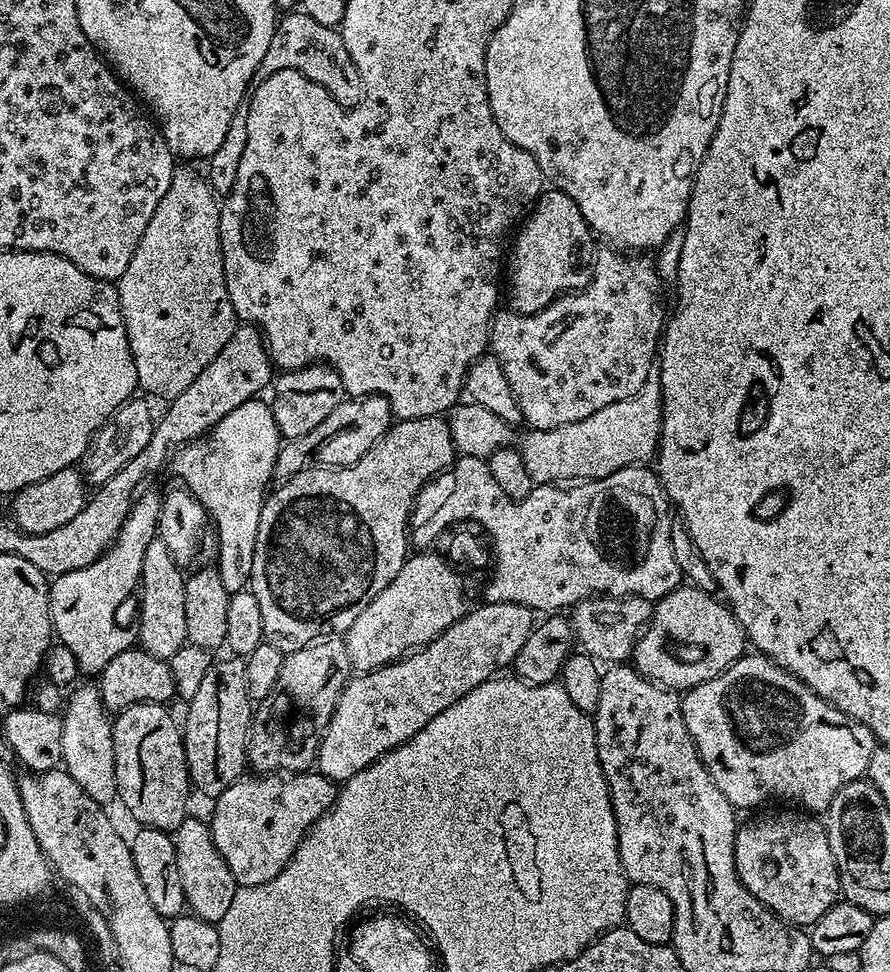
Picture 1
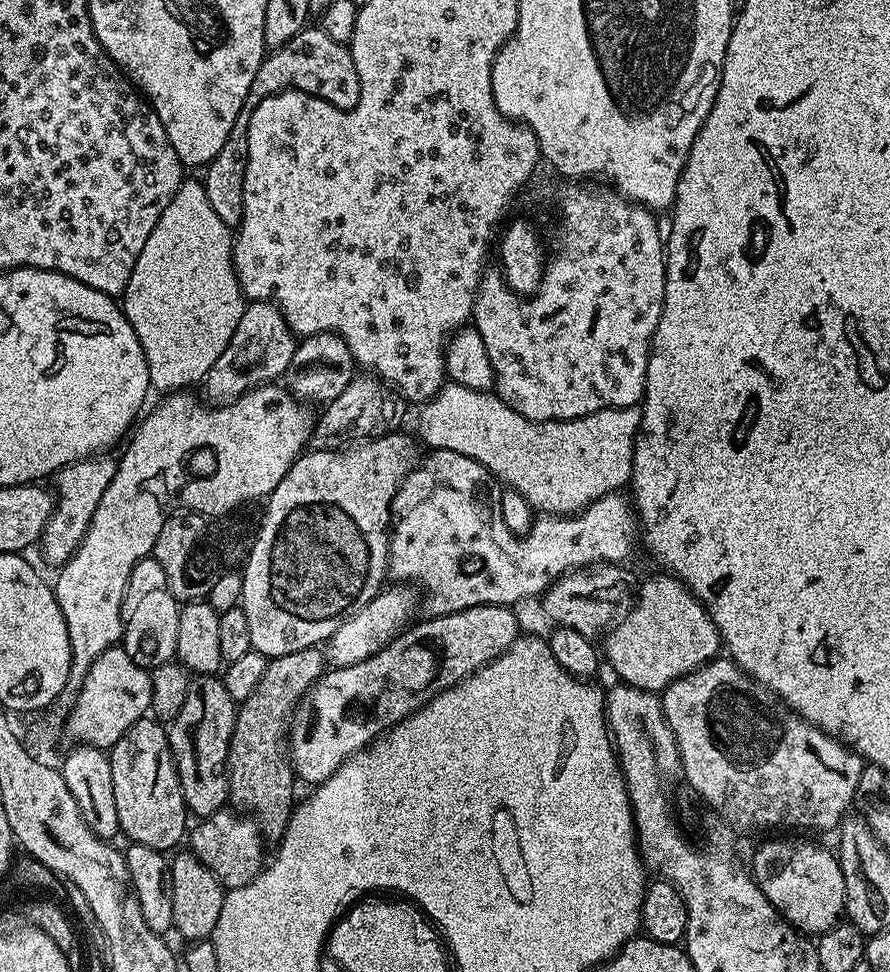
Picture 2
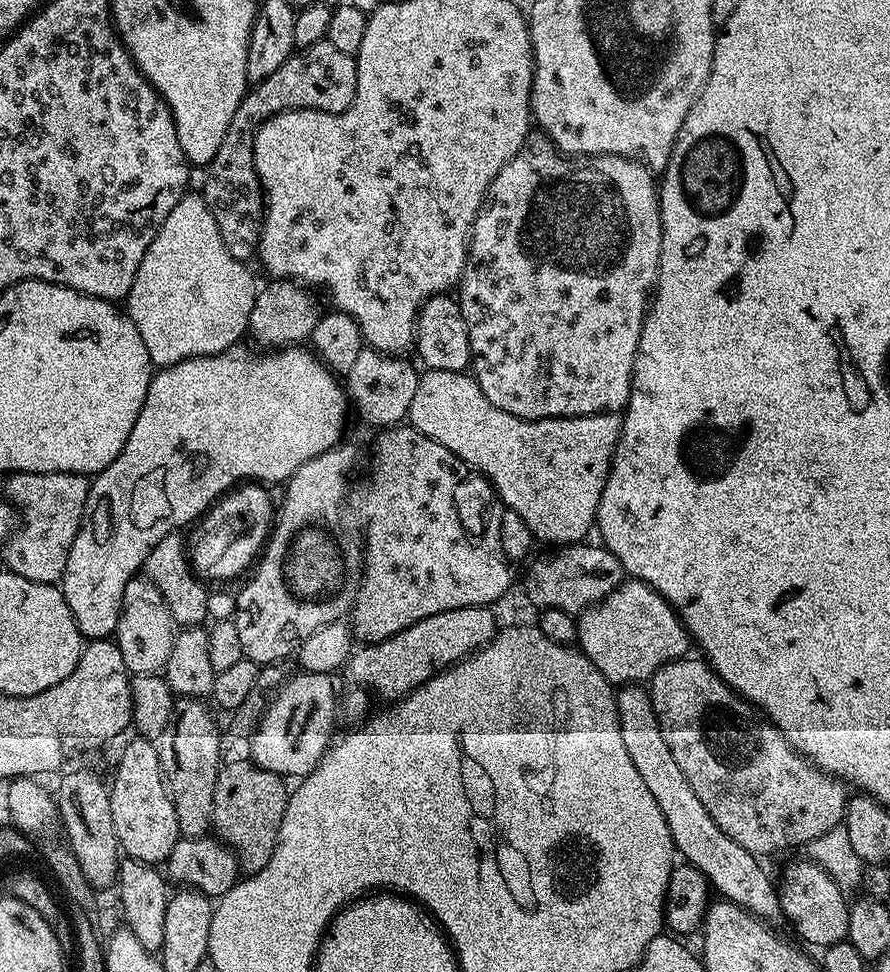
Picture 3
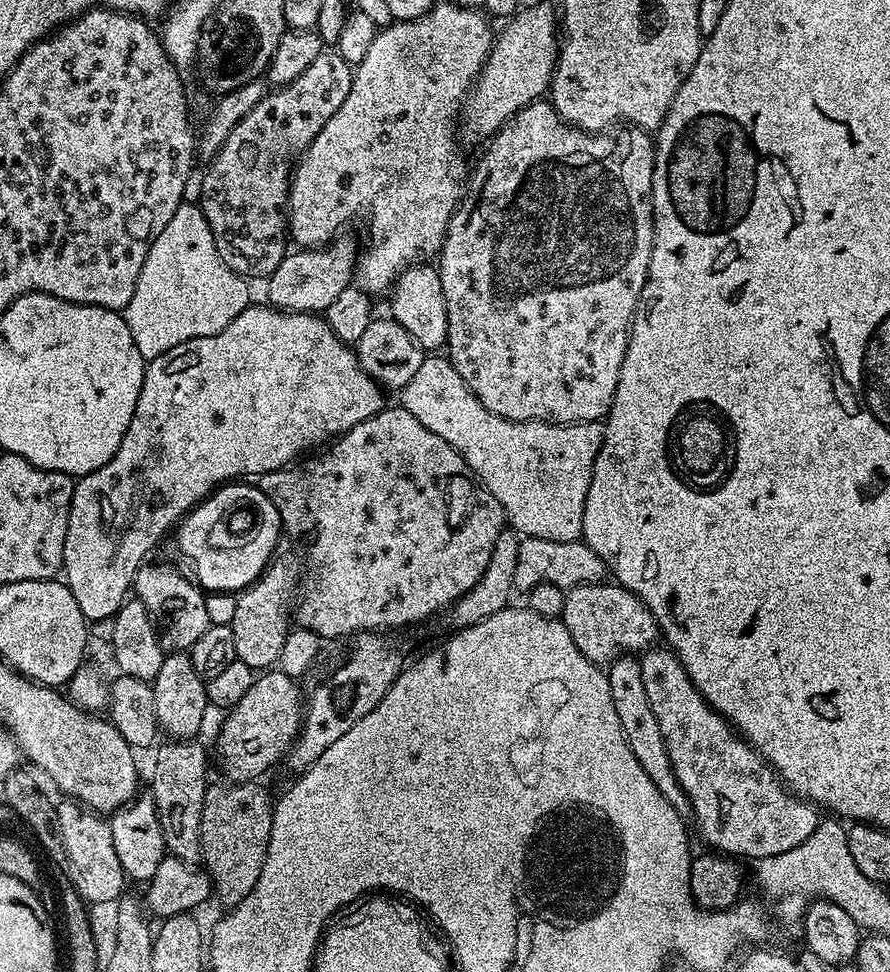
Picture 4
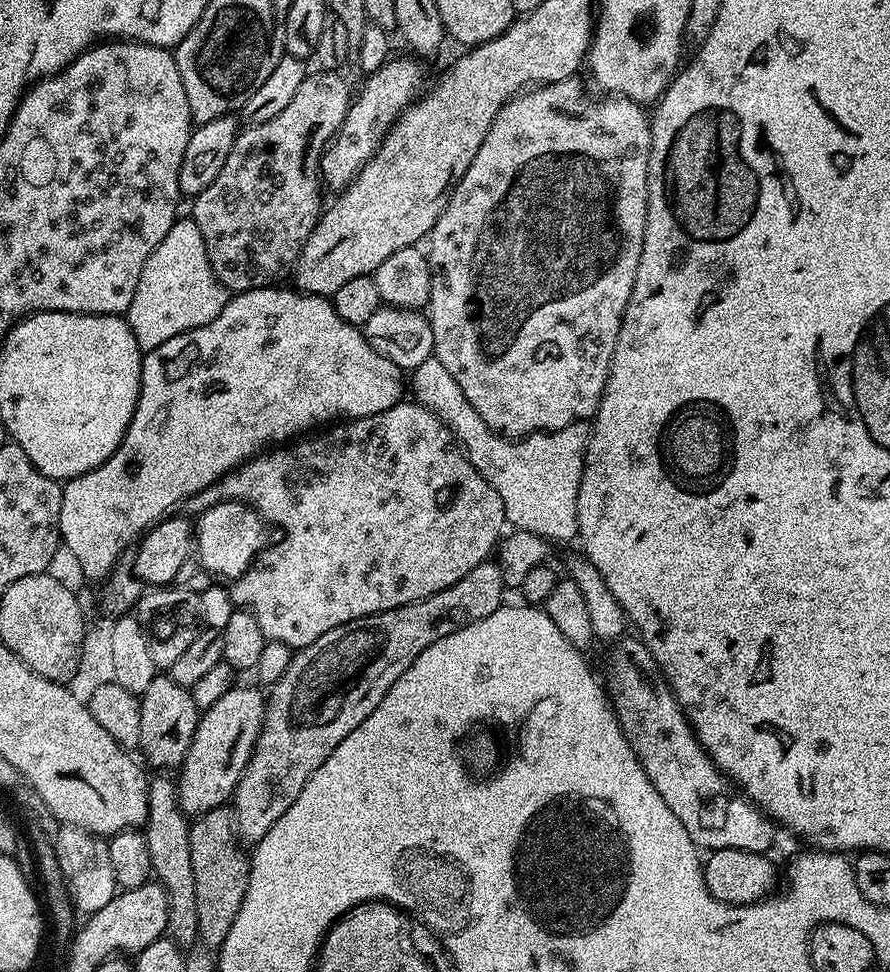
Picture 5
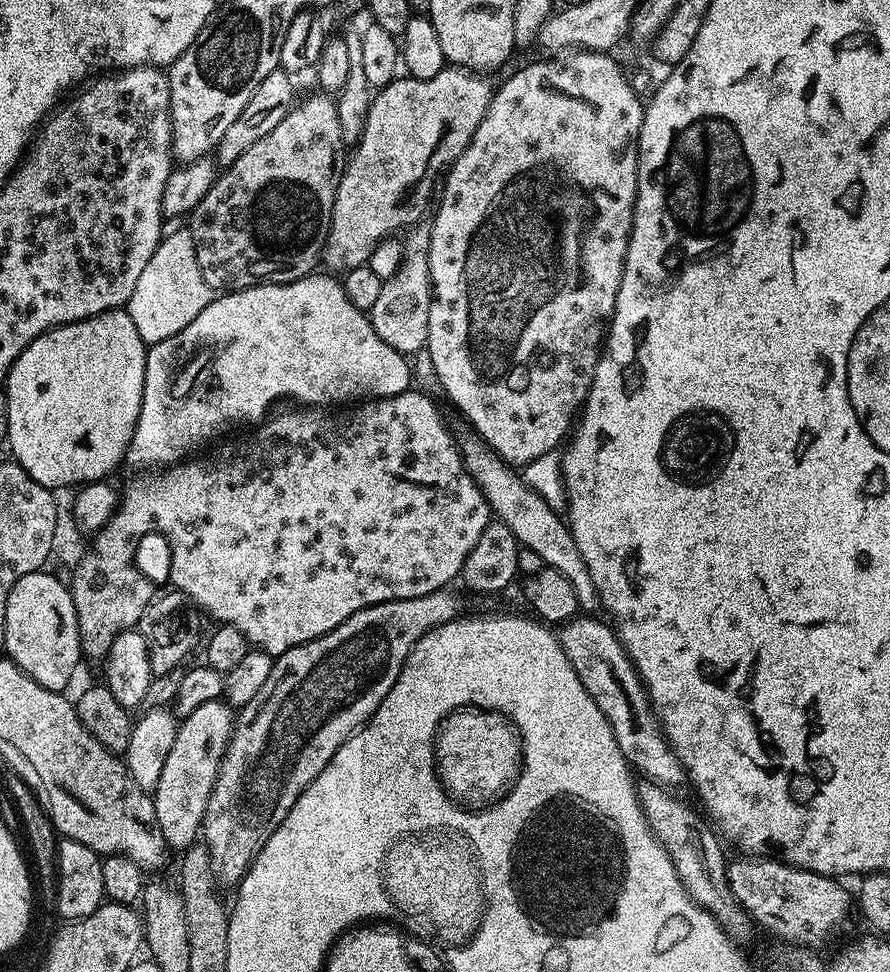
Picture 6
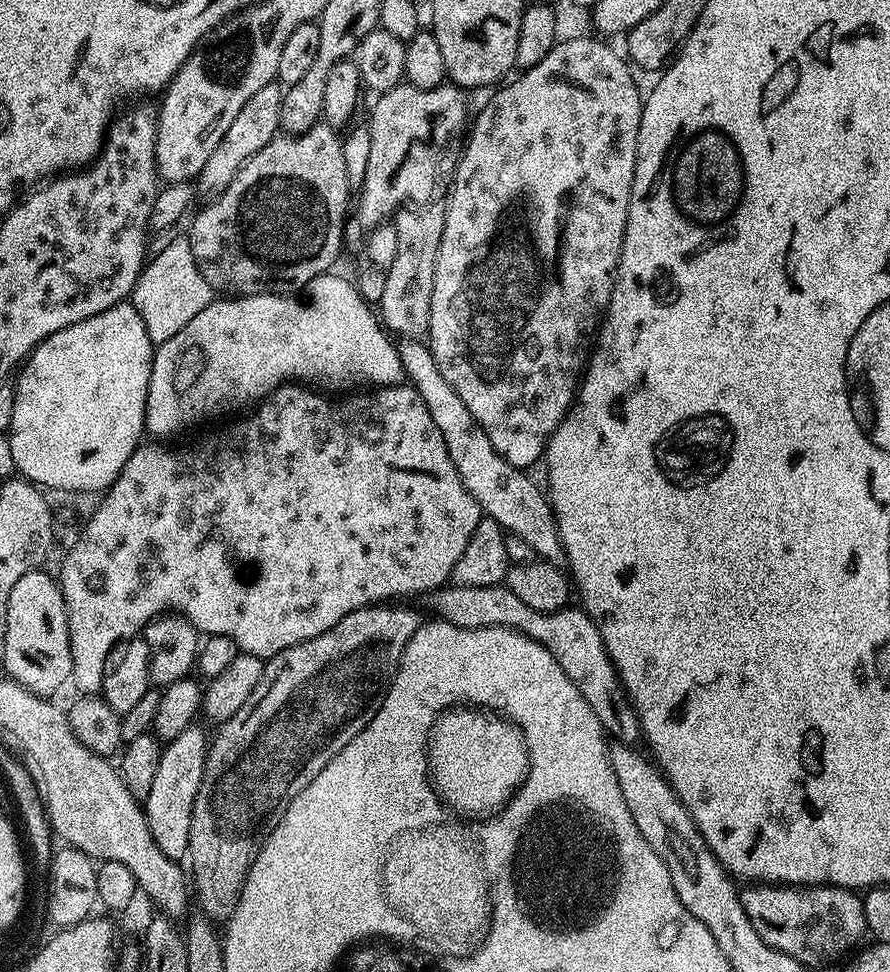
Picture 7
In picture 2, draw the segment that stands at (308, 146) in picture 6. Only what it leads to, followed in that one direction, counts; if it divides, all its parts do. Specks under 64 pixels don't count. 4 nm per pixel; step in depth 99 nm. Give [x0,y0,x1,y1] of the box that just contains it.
[203,26,360,230]

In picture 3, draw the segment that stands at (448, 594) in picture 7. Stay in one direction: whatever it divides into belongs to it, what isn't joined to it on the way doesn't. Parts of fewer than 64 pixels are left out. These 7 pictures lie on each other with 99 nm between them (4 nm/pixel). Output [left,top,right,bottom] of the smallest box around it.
[646,658,850,858]

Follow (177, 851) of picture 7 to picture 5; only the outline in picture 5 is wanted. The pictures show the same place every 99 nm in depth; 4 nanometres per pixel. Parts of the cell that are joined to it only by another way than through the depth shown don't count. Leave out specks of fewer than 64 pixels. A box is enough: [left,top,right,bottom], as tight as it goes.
[178,686,266,818]

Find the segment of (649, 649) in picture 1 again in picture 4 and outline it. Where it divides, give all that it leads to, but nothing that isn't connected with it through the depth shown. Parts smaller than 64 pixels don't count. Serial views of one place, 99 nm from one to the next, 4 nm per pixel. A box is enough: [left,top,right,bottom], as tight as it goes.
[559,582,660,666]

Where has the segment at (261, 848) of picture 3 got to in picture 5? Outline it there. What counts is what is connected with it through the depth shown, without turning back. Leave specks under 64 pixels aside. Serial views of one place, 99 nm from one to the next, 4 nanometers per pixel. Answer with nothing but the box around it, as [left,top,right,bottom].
[188,807,250,950]

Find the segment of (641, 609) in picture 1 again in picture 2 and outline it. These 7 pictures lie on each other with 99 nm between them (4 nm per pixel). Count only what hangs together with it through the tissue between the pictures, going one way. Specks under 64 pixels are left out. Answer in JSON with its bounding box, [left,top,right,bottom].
[541,562,636,639]

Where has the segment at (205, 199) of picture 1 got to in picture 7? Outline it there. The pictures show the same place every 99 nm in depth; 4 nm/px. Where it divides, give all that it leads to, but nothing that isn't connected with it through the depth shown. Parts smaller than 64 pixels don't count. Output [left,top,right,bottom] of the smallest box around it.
[130,234,214,346]

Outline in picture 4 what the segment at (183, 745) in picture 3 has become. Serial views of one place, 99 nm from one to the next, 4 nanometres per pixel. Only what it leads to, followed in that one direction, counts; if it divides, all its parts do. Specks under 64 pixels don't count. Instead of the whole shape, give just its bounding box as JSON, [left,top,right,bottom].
[150,739,210,862]

